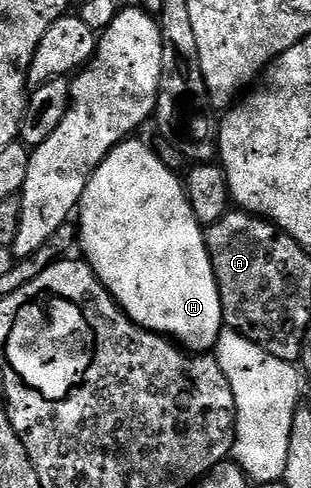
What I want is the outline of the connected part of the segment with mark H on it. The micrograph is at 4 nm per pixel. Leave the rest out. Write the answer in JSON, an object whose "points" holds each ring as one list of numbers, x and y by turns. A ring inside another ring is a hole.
{"points":[[126,139,114,147,107,155,107,159,103,159,103,163,91,175,91,179,81,196,79,206,79,217,81,213,81,221,79,220,79,249,81,245,82,251,85,252,82,253,84,260,88,261,97,278,103,283,103,287,109,289,109,294,117,300,117,304,135,324,141,325,144,329,149,329,153,333,160,333,162,337,172,339,178,346,184,347,194,354,201,355,216,346,223,328,219,287,213,274,209,252,205,246,203,226,195,219,193,207,189,203,187,189,182,178,176,172,164,166,150,146,148,149,143,142,137,140]]}

